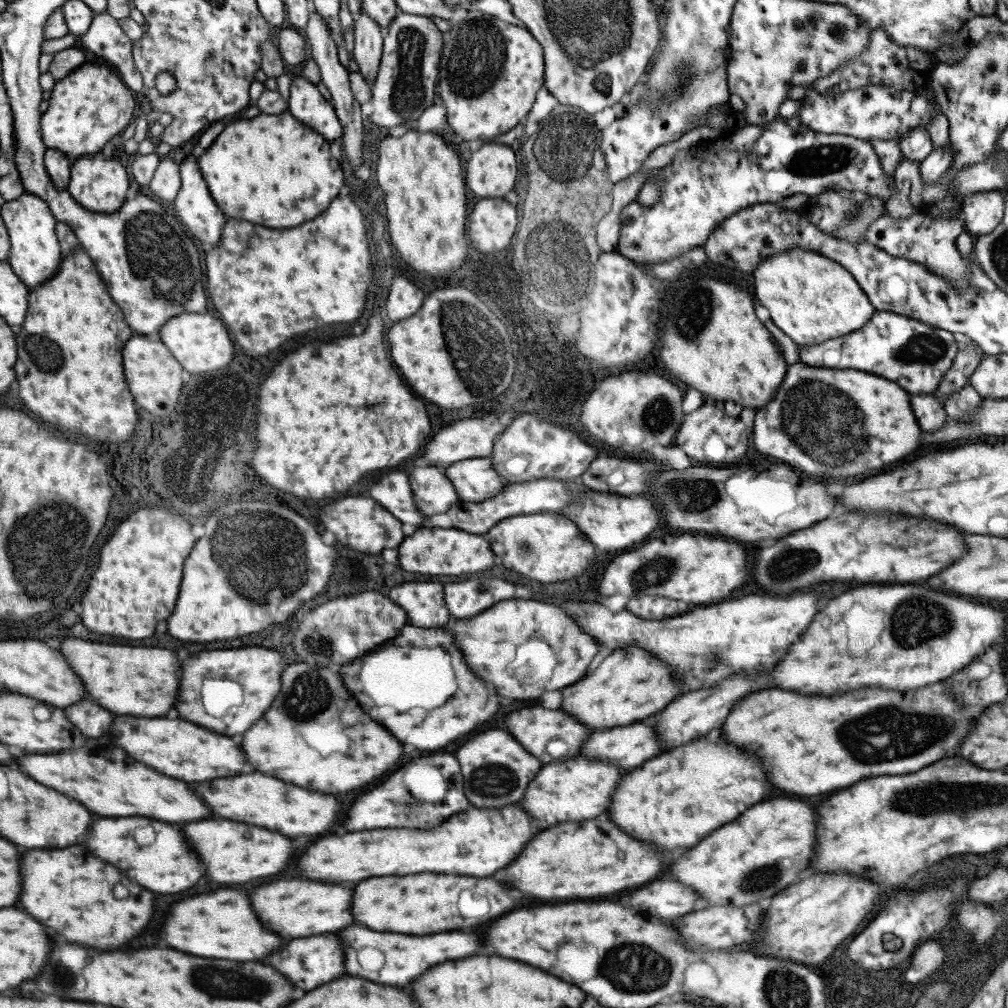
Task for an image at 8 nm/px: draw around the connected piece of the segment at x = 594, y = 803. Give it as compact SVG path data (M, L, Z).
M569 758L565 762L547 764L537 771L533 780L527 784L521 798L523 810L537 820L549 824L557 822L579 822L589 820L609 806L611 792L619 782L621 772L613 764L603 764L600 760L591 762L590 758Z

